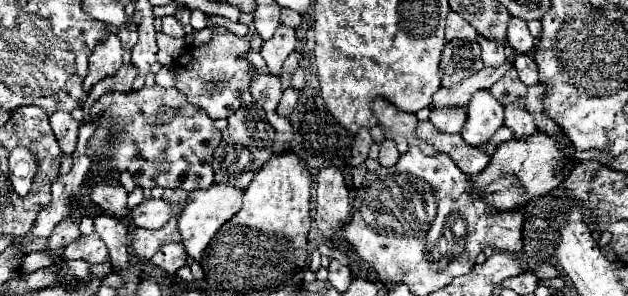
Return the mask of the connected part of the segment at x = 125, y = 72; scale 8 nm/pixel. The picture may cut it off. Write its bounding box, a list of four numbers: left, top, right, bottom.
[84,64,138,121]

